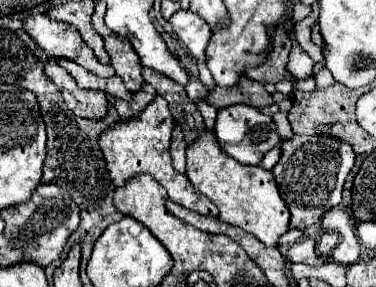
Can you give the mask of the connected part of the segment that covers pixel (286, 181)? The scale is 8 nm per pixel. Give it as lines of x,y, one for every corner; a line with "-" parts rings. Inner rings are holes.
293,135
293,139
281,143
281,149
283,155
279,163
271,169
271,173
277,181
283,201
291,211
291,227
305,231
313,227
317,221
321,221
321,217
329,209
341,203
343,183
349,171
353,169
355,153
351,145
321,135
311,135
311,137

